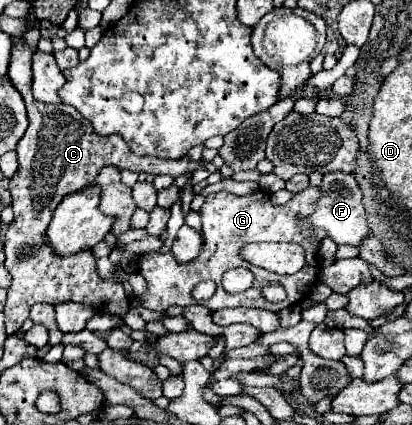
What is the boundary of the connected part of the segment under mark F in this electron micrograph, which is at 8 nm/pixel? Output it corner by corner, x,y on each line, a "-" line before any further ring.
330,172
324,176
320,188
324,190
324,196
316,200
316,212
310,216
312,226
324,230
326,236
330,236
336,244
358,246
360,240
368,236
368,224
366,224
366,212
362,206
362,192
354,174

